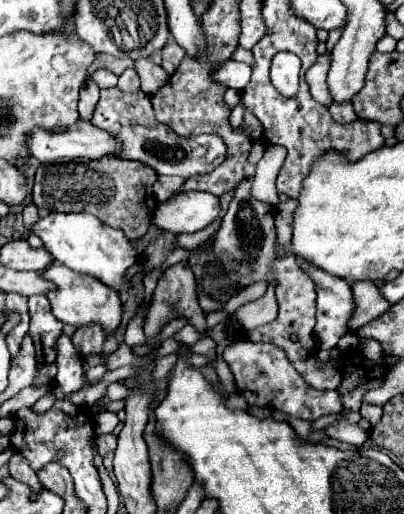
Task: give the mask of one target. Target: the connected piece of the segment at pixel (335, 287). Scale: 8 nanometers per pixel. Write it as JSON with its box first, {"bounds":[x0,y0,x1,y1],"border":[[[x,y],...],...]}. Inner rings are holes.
{"bounds":[300,263,356,349],"border":[[[300,263],[300,269],[314,281],[318,295],[318,311],[316,311],[316,339],[320,349],[336,347],[338,339],[348,333],[346,325],[356,307],[352,289],[344,279],[328,275],[312,263]]]}

